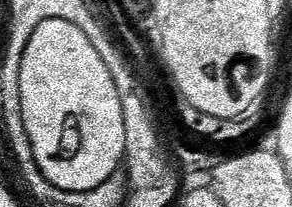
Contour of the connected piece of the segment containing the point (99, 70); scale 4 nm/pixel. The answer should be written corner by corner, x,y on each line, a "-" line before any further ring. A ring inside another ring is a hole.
57,17
48,19
32,31
28,47
20,63
20,107
24,115
24,127
32,143
32,151
37,154
42,149
70,149
66,161
74,165
70,177
74,181
61,182
64,191
92,191
105,181
111,180
125,158
125,129
120,91
113,79
113,73
106,66
101,52
92,47
88,35
80,31
78,25

